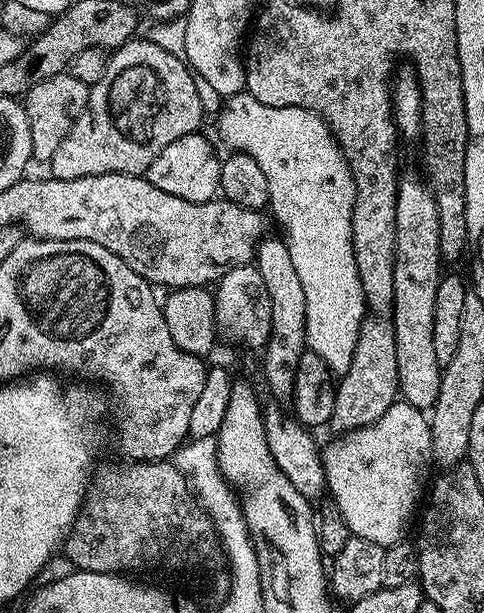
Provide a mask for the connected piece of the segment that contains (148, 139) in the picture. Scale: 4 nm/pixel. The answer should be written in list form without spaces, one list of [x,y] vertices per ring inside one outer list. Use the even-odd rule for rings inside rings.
[[[133,39],[111,50],[106,75],[90,86],[88,105],[78,115],[70,135],[54,151],[50,168],[55,180],[69,181],[107,173],[147,174],[154,159],[174,139],[182,139],[182,135],[201,128],[204,121],[201,86],[191,68],[184,59],[176,58],[149,39],[140,40]]]

